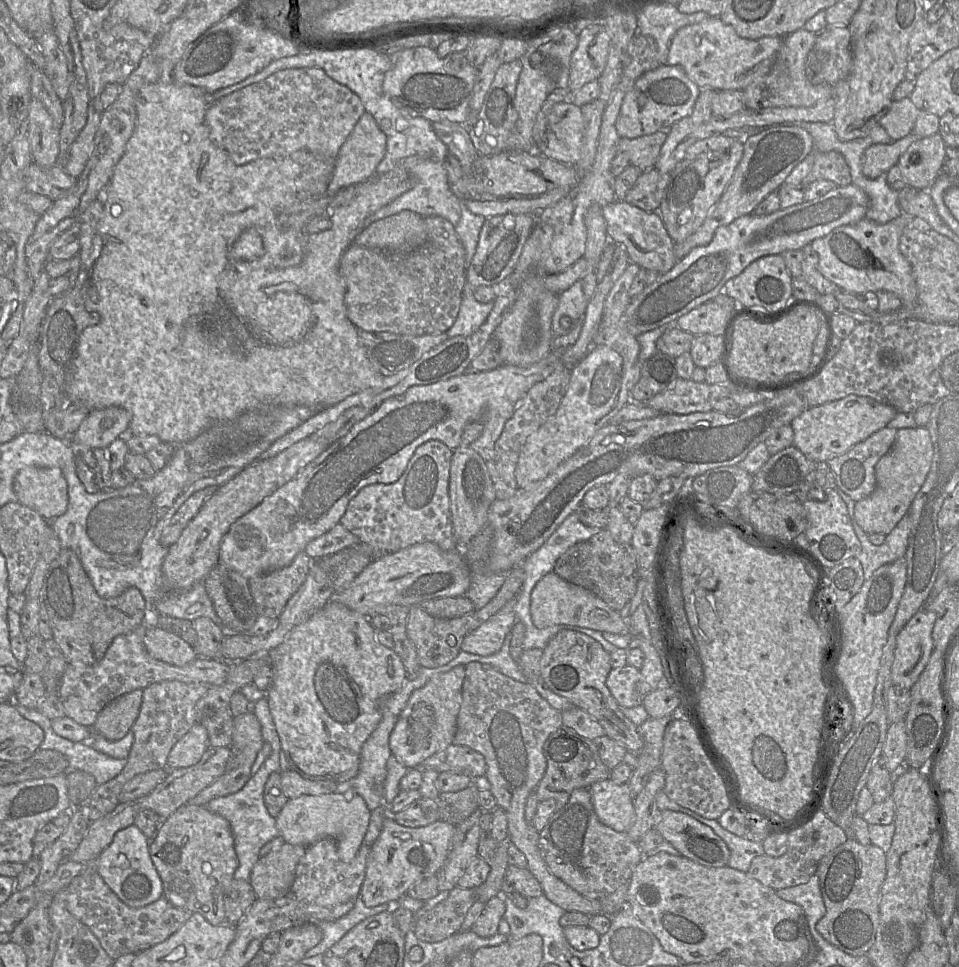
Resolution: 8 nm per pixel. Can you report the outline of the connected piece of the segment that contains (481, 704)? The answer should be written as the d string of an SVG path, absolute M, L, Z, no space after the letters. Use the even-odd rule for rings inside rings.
M477 661L465 665L462 702L457 716L457 730L453 743L468 746L484 757L486 762L485 776L490 783L490 791L495 797L497 806L503 809L507 816L510 842L525 855L527 868L541 884L544 895L565 911L577 911L592 917L597 914L604 914L601 900L584 897L548 869L539 848L539 832L525 821L527 799L543 778L547 767L543 746L548 737L560 726L562 726L562 712L550 706L532 685L518 682L505 676L492 666Z

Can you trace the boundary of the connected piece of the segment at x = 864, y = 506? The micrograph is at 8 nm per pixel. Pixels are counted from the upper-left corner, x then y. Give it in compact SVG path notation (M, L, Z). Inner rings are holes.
M924 427L898 429L889 452L875 466L877 486L866 498L855 503L854 515L867 533L888 535L908 509L930 470L934 448L928 429Z

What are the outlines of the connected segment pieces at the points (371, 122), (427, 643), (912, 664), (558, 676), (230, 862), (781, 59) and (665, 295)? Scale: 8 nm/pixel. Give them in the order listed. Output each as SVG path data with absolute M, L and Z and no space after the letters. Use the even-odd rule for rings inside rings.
M365 112L337 156L334 173L328 185L328 195L335 195L338 191L351 185L359 184L373 178L377 174L378 165L386 154L387 138L379 128L375 118Z
M513 567L507 573L497 594L484 607L455 618L438 618L428 614L418 606L410 607L406 621L406 631L408 638L415 647L420 666L436 668L454 659L461 650L461 643L465 636L487 621L506 602L516 596L522 587L524 579L524 570L521 567Z
M920 609L906 623L896 637L894 660L891 666L892 683L910 689L927 665L934 650L932 630L936 620L933 611Z
M563 629L551 638L543 649L540 677L550 690L567 698L573 706L592 716L604 728L608 737L638 756L644 741L638 727L622 713L621 709L625 707L618 705L606 685L611 668L610 654L599 642L584 633Z
M184 804L175 810L168 818L164 819L156 833L150 840L149 852L151 859L159 873L163 884L163 896L176 908L187 910L192 913L201 914L210 924L222 925L226 923L225 913L225 893L234 879L234 873L238 867L238 857L234 848L234 838L229 822L221 815L209 811L205 805L198 806L192 804Z
M801 28L785 36L770 71L743 90L746 109L761 110L776 107L810 107L822 99L834 96L834 86L813 85L805 75L805 62L816 41L817 33Z
M851 183L837 186L814 200L781 208L769 215L752 213L718 227L709 244L693 248L669 271L661 274L656 282L645 286L640 294L631 298L625 312L627 330L638 337L662 326L672 326L679 317L723 293L725 283L738 276L753 261L802 249L840 226L854 224L865 218L869 204L868 195Z

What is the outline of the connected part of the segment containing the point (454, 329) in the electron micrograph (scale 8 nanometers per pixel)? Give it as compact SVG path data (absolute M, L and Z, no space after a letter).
M465 284L458 316L446 332L448 338L468 336L474 333L486 321L493 309L495 300L487 303L478 302L474 298L473 290L469 284Z

